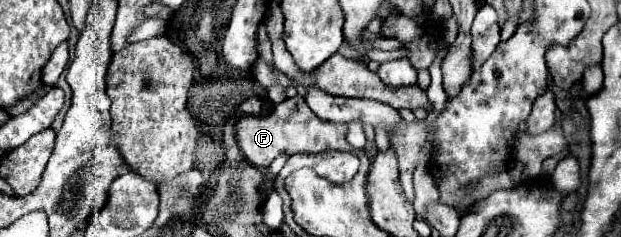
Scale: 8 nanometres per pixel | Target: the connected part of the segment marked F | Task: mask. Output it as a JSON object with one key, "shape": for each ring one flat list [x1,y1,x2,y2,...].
{"shape":[[300,95,282,101,268,117,242,117,236,125,236,139,246,159,260,169,266,169,280,153,320,153,326,149,354,151,346,141,346,123,330,123,316,117]]}

